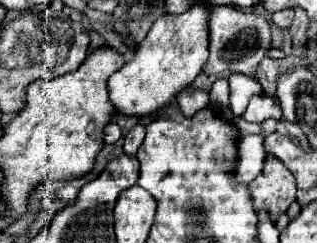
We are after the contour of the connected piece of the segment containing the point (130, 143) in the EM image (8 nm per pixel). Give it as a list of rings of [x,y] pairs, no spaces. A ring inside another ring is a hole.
[[[135,125],[127,135],[125,135],[125,143],[123,143],[123,149],[127,155],[135,155],[139,145],[143,143],[145,139],[145,125]]]

